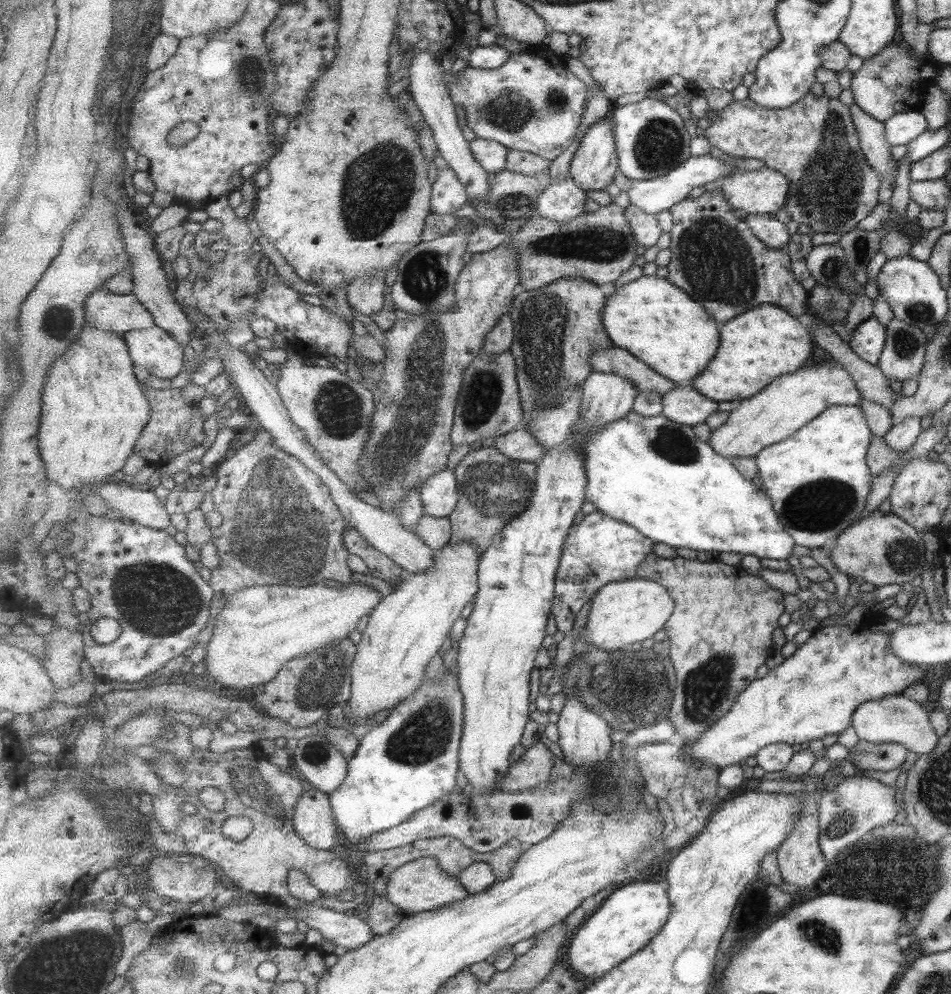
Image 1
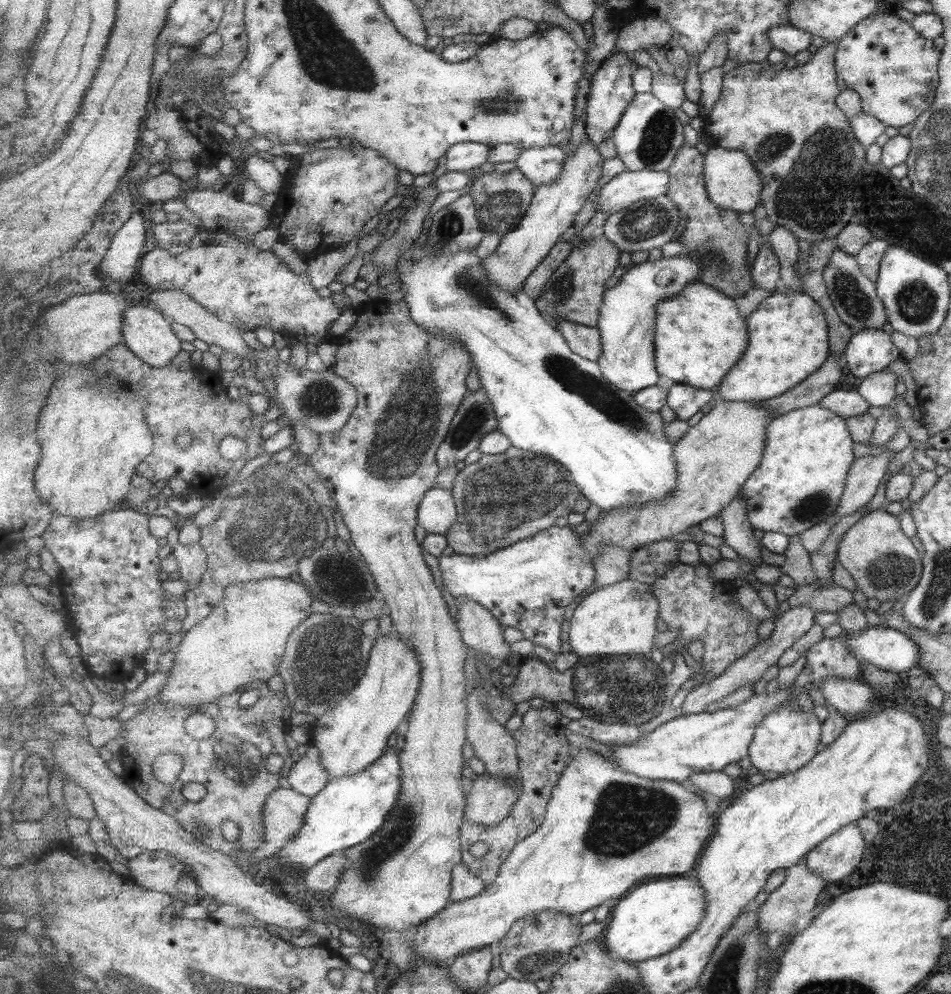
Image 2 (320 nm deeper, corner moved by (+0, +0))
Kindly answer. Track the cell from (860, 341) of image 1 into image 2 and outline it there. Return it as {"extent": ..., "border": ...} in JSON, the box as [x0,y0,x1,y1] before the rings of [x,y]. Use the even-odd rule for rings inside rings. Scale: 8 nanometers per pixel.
{"extent":[843,328,899,379],"border":[[[879,328],[853,332],[844,350],[843,364],[853,376],[863,379],[880,372],[899,354],[891,336]]]}

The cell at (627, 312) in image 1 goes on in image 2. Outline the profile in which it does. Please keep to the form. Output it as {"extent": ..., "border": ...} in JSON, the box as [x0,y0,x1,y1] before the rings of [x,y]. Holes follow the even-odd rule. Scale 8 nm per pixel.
{"extent":[655,282,749,391],"border":[[[703,282],[690,284],[684,292],[670,296],[658,306],[655,334],[660,375],[703,390],[716,391],[749,348],[749,326],[737,302]]]}

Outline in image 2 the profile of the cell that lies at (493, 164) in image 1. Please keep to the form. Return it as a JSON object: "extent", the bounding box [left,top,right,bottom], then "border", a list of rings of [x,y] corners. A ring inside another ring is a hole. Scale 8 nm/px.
{"extent":[446,142,490,174],"border":[[[462,142],[453,145],[446,154],[446,167],[451,172],[467,174],[481,164],[489,162],[490,145],[478,142]]]}

